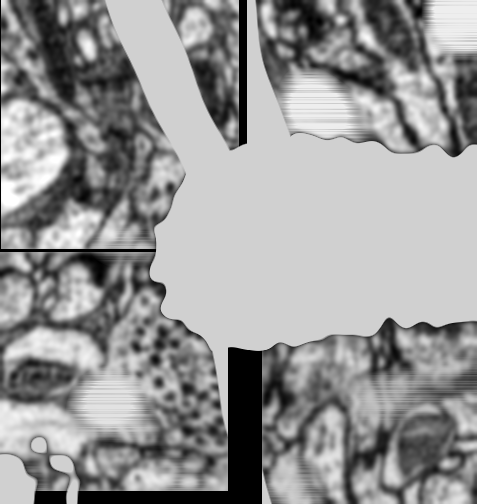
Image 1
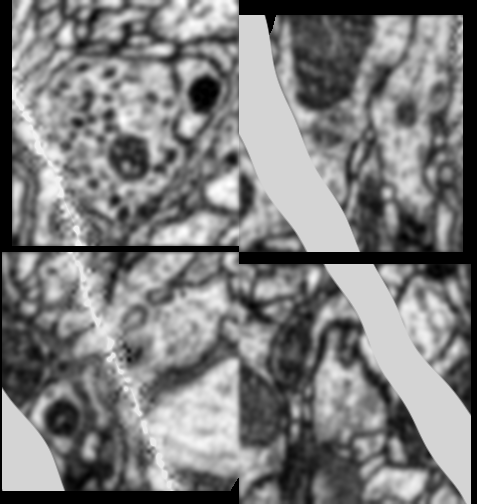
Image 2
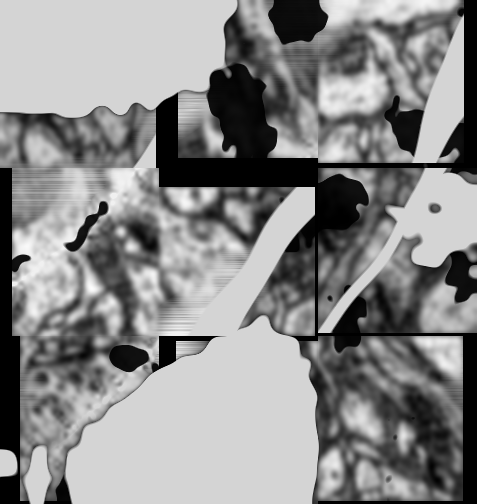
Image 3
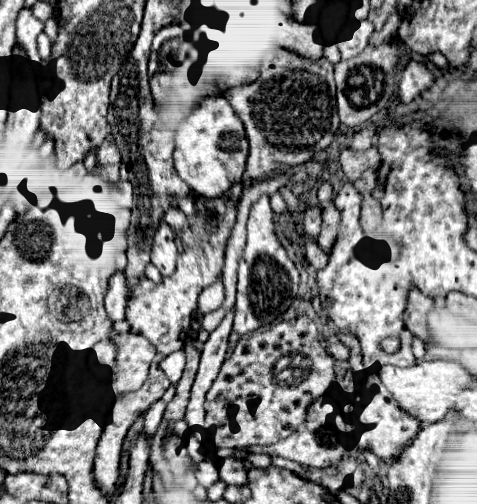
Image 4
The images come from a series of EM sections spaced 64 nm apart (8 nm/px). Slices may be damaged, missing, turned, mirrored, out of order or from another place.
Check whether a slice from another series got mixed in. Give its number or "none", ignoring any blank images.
none

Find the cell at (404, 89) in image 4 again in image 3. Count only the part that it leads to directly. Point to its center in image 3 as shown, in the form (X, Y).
(407, 435)

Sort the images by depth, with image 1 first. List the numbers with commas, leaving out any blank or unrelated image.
1, 3, 2, 4

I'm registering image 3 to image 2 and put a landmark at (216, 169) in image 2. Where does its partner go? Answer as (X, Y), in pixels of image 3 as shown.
(320, 78)

